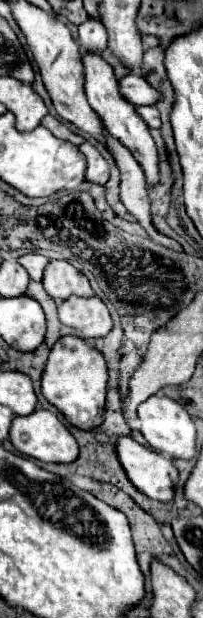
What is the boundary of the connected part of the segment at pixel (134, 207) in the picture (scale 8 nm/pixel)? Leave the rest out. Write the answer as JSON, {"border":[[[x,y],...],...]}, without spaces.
{"border":[[[108,136],[108,150],[112,150],[112,156],[116,158],[116,164],[122,172],[122,182],[120,182],[120,202],[124,204],[124,208],[138,220],[138,224],[146,230],[146,234],[166,246],[166,248],[172,248],[176,252],[182,252],[182,246],[160,234],[154,224],[152,224],[152,212],[150,212],[150,198],[148,198],[148,192],[146,192],[146,178],[144,178],[144,172],[140,170],[138,162],[134,160],[134,156],[130,154],[128,148],[124,148],[116,138]]]}

